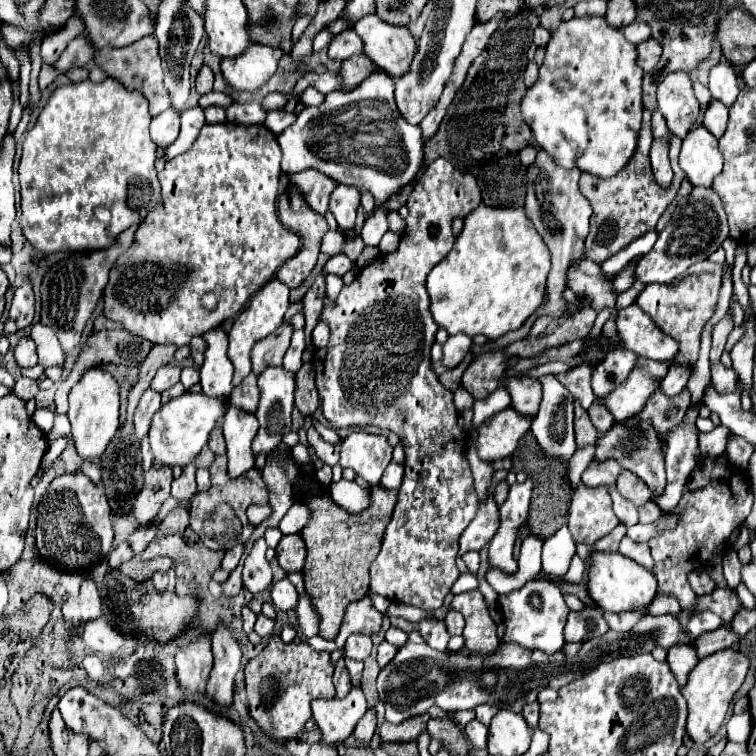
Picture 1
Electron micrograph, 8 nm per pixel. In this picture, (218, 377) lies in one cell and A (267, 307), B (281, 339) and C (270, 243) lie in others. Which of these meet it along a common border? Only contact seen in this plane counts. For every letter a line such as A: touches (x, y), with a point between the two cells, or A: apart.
A: touches (229, 360)
B: apart
C: touches (211, 330)

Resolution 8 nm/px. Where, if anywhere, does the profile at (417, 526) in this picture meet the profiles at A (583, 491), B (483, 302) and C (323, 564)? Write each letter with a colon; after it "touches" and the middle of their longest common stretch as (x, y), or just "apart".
A: apart
B: touches (426, 287)
C: touches (380, 547)

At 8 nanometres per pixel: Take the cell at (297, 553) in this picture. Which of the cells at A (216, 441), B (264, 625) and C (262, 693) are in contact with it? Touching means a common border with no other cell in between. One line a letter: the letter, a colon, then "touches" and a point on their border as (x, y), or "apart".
A: apart
B: apart
C: apart

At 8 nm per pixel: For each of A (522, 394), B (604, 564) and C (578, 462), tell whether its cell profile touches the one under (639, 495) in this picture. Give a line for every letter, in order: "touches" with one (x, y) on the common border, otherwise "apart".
A: apart
B: apart
C: apart

